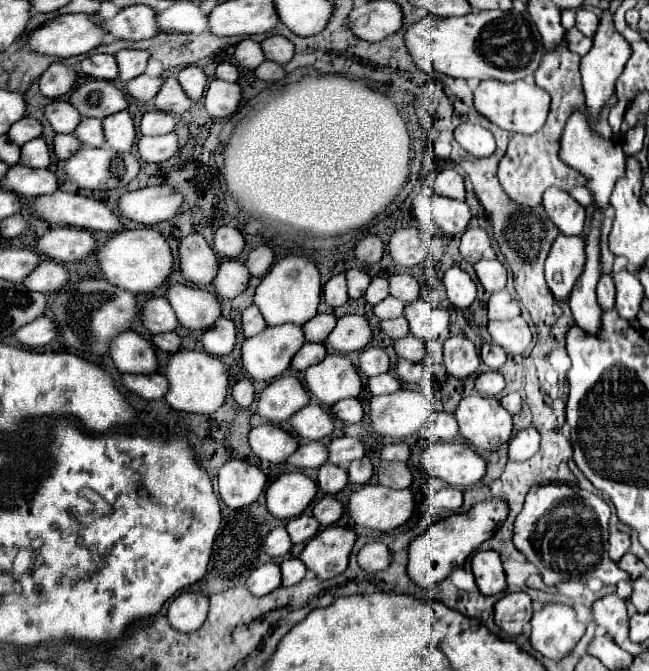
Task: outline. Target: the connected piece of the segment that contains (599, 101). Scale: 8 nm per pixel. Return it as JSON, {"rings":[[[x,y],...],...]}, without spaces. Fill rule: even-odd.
{"rings":[[[604,11],[600,17],[598,31],[594,35],[594,45],[592,49],[582,57],[580,63],[580,73],[582,73],[582,83],[584,83],[584,95],[586,95],[586,107],[588,107],[588,117],[596,119],[604,107],[604,103],[610,99],[614,93],[614,83],[624,69],[624,63],[628,61],[630,55],[630,45],[628,41],[614,29],[614,15],[610,11]]]}

